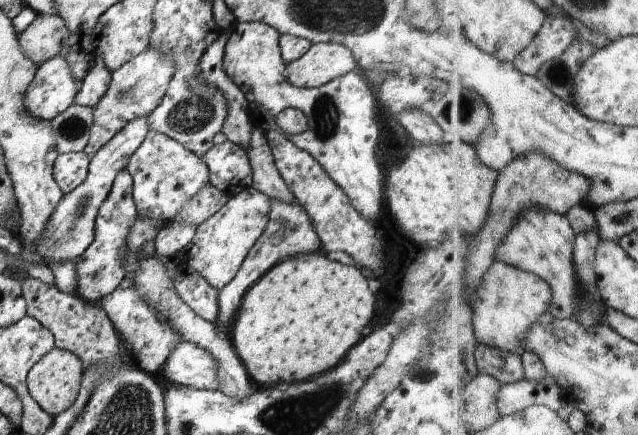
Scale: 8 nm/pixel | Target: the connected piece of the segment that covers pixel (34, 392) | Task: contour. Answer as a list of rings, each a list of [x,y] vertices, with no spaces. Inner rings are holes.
[[[53,347],[28,372],[26,383],[35,402],[54,418],[75,402],[80,382],[83,379],[83,372],[84,366],[75,353]]]

